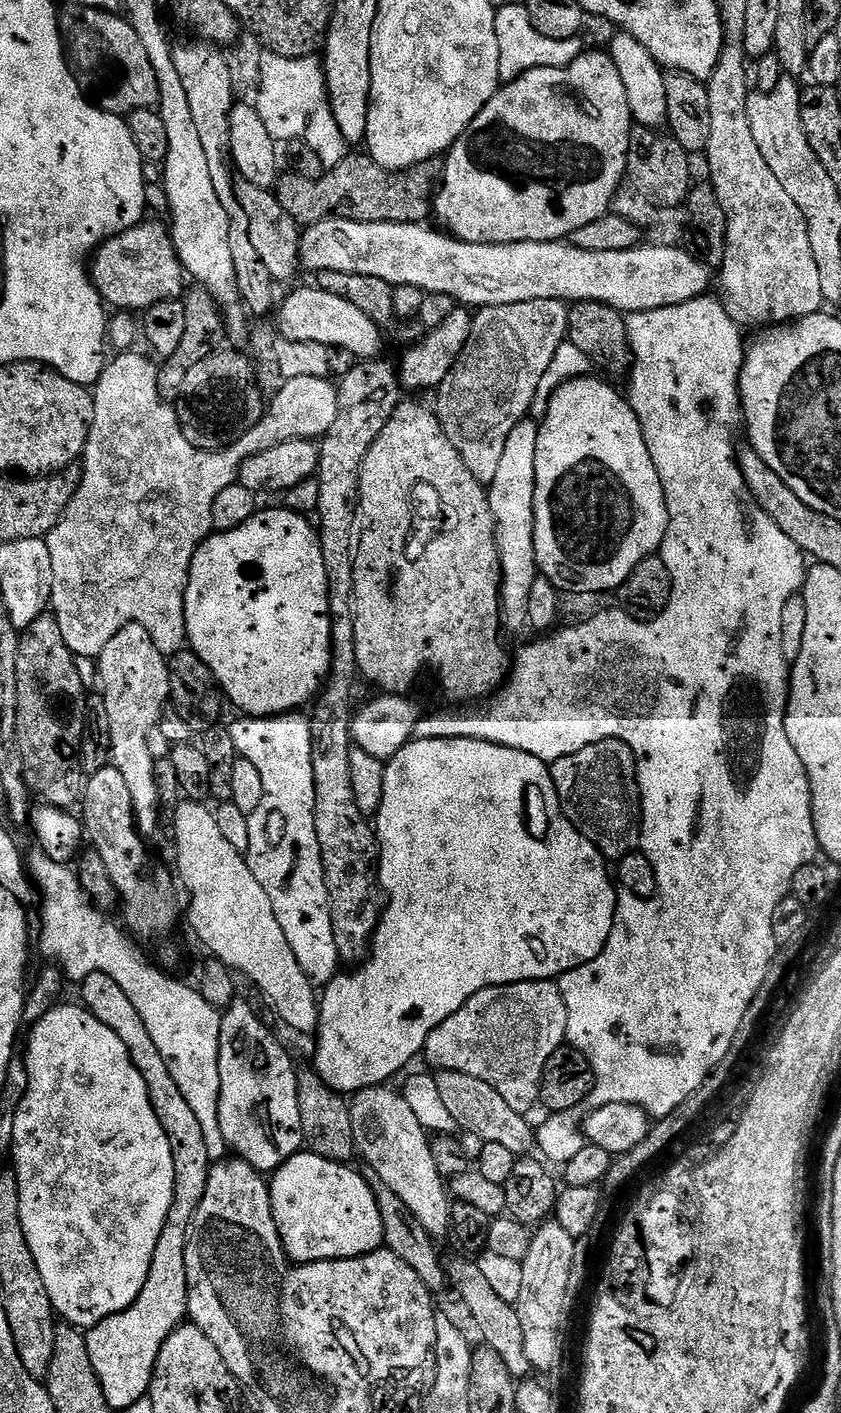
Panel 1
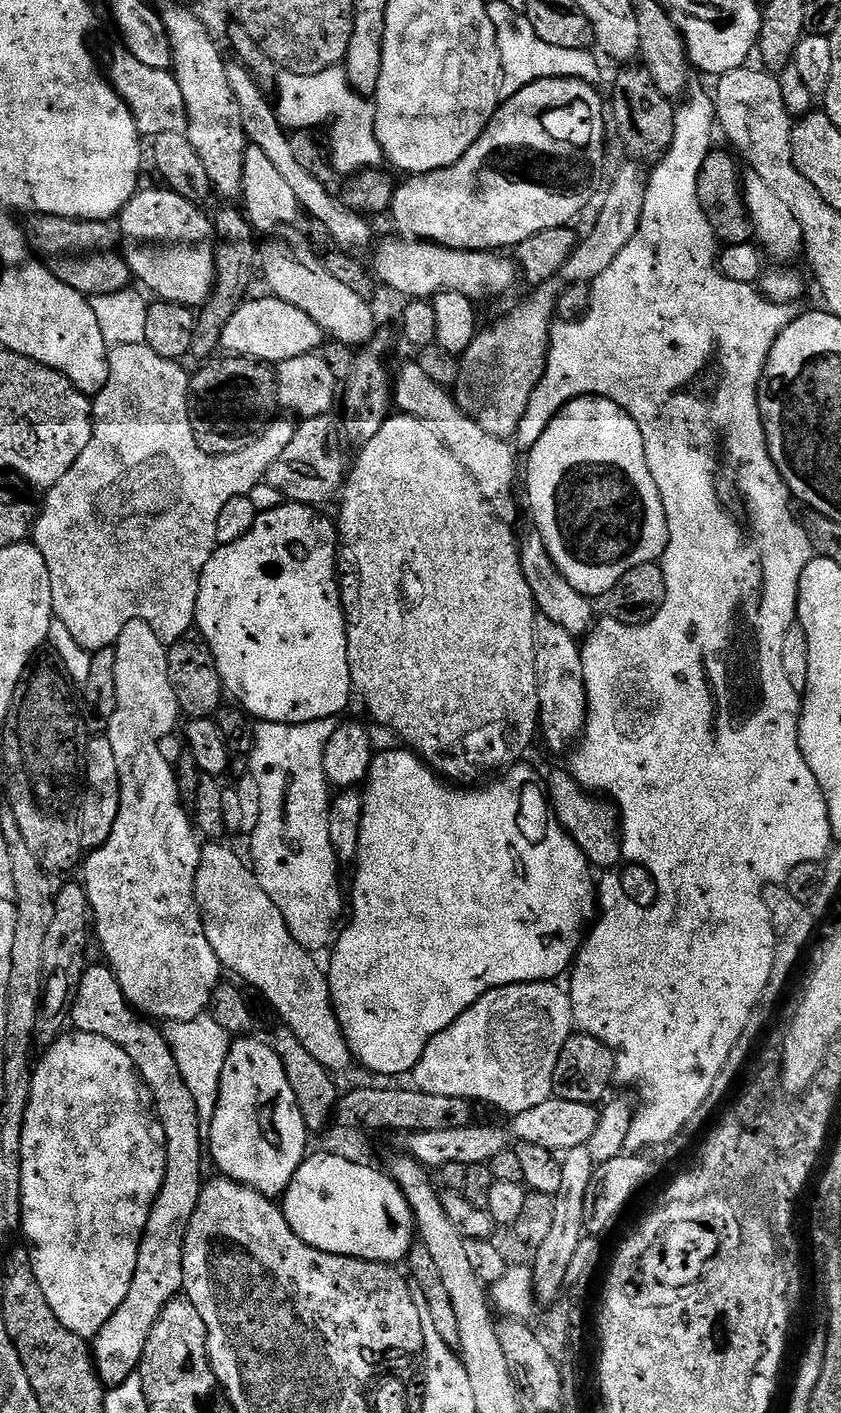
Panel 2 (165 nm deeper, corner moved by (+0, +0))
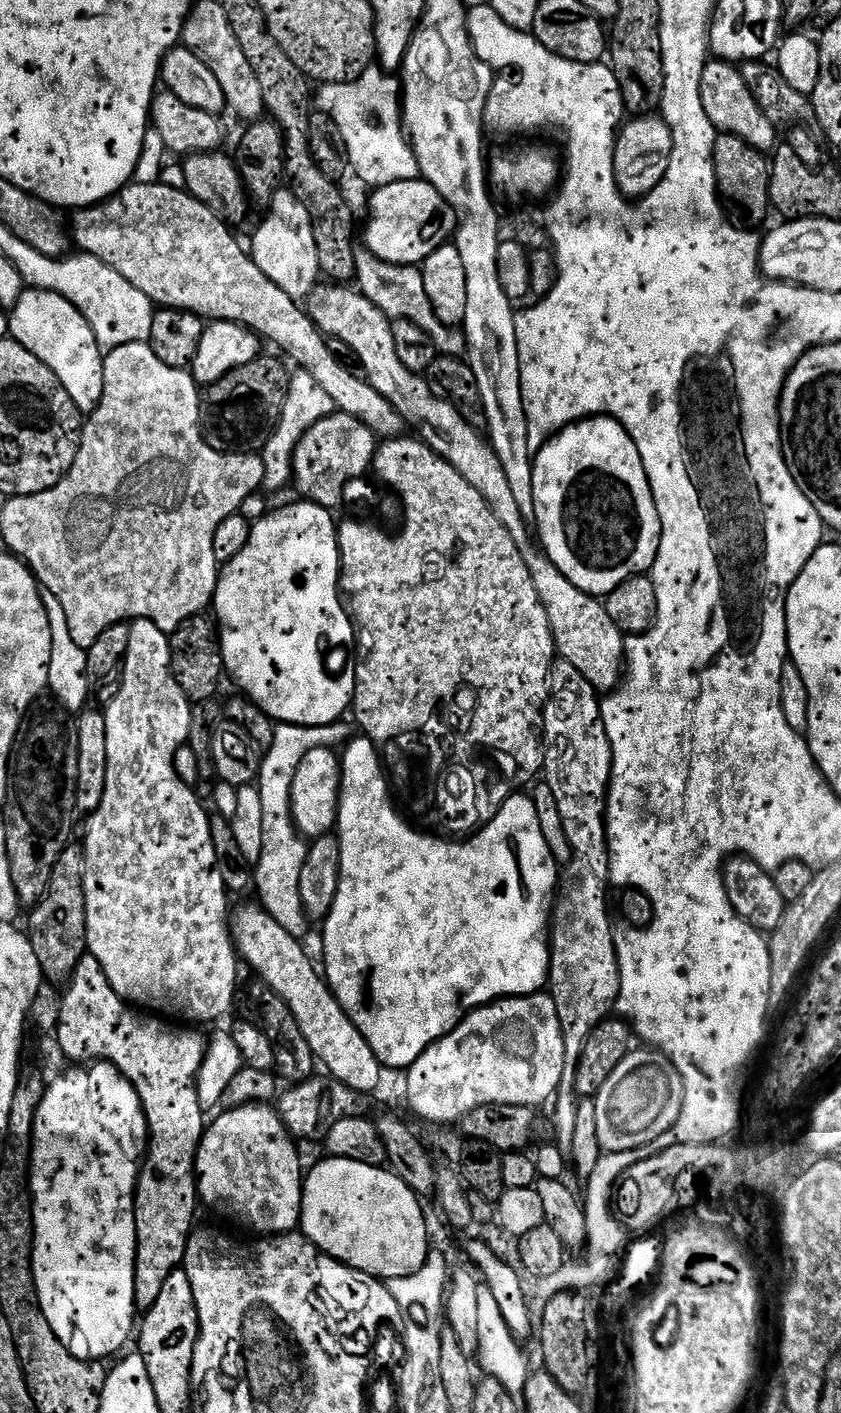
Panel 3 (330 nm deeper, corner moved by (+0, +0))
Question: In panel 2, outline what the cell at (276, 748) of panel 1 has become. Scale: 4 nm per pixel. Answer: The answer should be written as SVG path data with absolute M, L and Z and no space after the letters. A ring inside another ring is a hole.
M335 719L315 720L305 724L260 722L255 725L252 733L250 775L258 782L258 791L262 793L262 810L258 814L258 826L250 833L253 860L250 867L262 890L266 890L270 902L274 902L280 912L292 937L313 954L319 953L319 948L327 949L333 943L338 928L336 919L340 916L340 884L336 881L338 857L332 849L328 829L329 797L319 796L316 792L304 792L304 787L321 783L320 759L326 750L326 742L330 742L337 726Z

